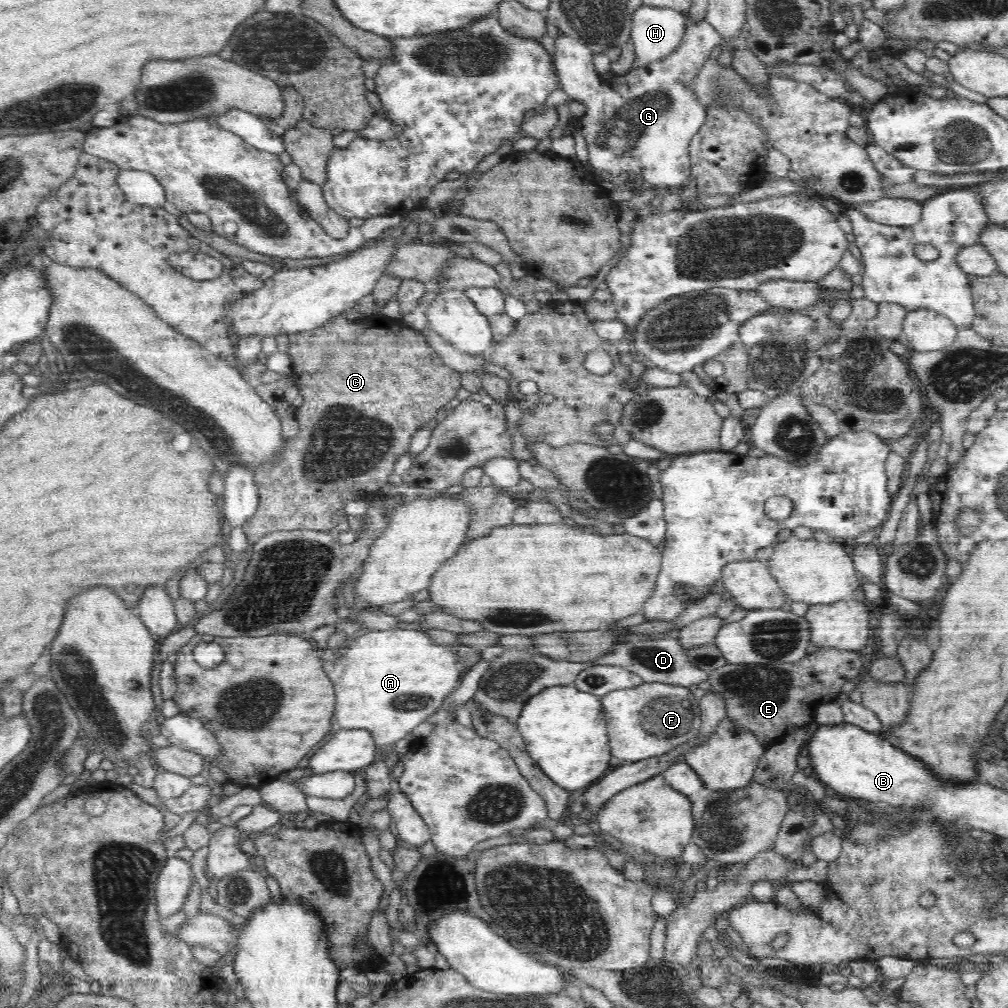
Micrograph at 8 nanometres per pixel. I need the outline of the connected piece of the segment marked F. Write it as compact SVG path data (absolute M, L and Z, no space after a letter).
M642 682L634 688L622 688L608 692L600 697L607 722L609 747L613 758L620 758L624 762L636 762L642 758L665 755L669 750L687 743L693 739L701 727L701 710L699 700L692 695L688 687L660 682Z

